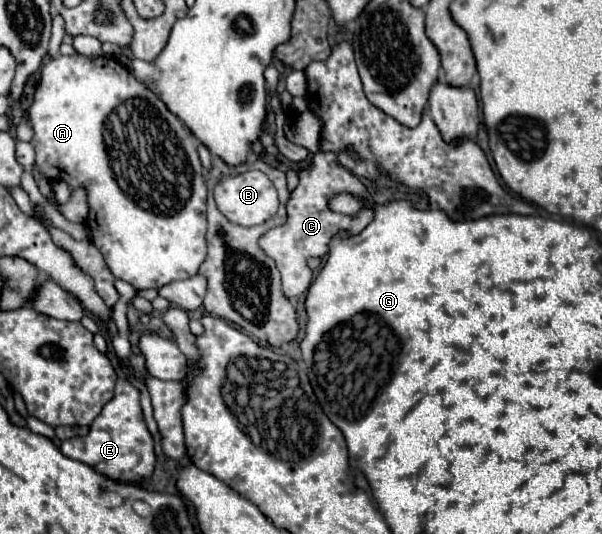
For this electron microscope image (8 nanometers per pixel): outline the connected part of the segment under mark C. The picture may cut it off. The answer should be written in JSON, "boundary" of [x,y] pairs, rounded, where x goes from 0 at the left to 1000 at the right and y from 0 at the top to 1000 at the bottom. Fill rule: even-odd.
{"boundary":[[[527,283],[520,290],[517,309],[510,316],[497,320],[497,346],[483,361],[483,373],[477,380],[477,399],[480,399],[477,418],[467,421],[467,425],[457,425],[450,433],[444,433],[440,444],[434,448],[434,466],[450,485],[457,485],[460,504],[467,507],[470,545],[473,545],[473,552],[480,560],[490,556],[490,552],[503,552],[513,541],[513,534],[517,534],[520,511],[510,500],[510,485],[513,481],[540,481],[543,470],[547,470],[547,448],[560,433],[573,429],[580,436],[596,436],[600,429],[606,429],[606,421],[620,406],[613,391],[600,391],[600,399],[590,403],[590,406],[576,406],[576,403],[547,395],[547,388],[543,388],[547,369],[553,361],[566,361],[566,358],[576,358],[576,361],[586,361],[586,365],[593,365],[593,369],[600,369],[606,376],[616,376],[606,346],[590,328],[583,328],[576,316],[570,316],[560,305],[560,298],[556,298],[553,287]]]}

